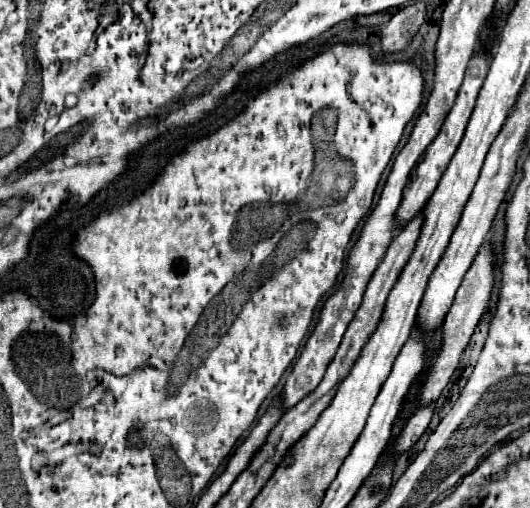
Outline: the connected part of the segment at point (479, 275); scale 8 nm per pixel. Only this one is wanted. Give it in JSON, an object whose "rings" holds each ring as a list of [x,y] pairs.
{"rings":[[[485,243],[485,245],[479,249],[479,253],[475,255],[475,259],[473,259],[473,263],[471,263],[471,269],[465,273],[463,283],[461,283],[461,287],[459,287],[457,293],[455,293],[455,301],[453,301],[453,305],[451,305],[447,317],[445,317],[445,323],[443,323],[443,337],[445,337],[445,339],[443,339],[443,347],[439,349],[437,357],[433,359],[433,367],[437,369],[437,375],[435,375],[435,369],[431,369],[431,373],[429,373],[429,377],[425,379],[425,385],[423,385],[421,393],[419,393],[419,403],[417,403],[417,407],[425,405],[425,403],[429,403],[429,401],[435,401],[435,399],[441,395],[441,391],[445,389],[445,385],[449,383],[453,371],[457,369],[463,349],[469,345],[469,339],[471,339],[473,331],[477,329],[481,317],[483,317],[485,311],[487,311],[487,303],[489,303],[491,289],[493,289],[493,279],[495,279],[495,277],[493,277],[493,269],[495,269],[495,251],[493,251],[493,245],[491,245],[491,243]]]}

